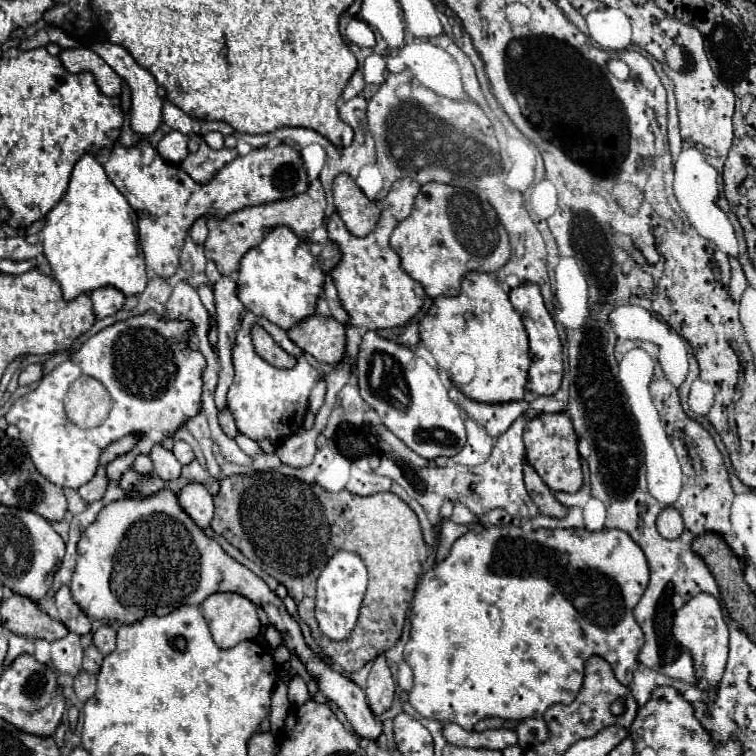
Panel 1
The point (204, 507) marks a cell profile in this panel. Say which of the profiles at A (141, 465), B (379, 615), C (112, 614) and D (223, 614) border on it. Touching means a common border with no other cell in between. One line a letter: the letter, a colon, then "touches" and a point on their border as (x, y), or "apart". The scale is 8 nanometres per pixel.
A: apart
B: touches (213, 510)
C: touches (188, 514)
D: apart

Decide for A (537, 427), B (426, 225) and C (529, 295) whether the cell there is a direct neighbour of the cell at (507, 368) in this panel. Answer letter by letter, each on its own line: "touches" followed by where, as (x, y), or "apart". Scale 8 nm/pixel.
A: apart
B: touches (461, 282)
C: touches (526, 334)

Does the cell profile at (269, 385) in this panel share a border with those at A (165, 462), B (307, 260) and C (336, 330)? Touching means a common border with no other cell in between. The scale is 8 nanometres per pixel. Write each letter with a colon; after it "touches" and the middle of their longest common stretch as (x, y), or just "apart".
A: apart
B: touches (267, 319)
C: touches (294, 341)

